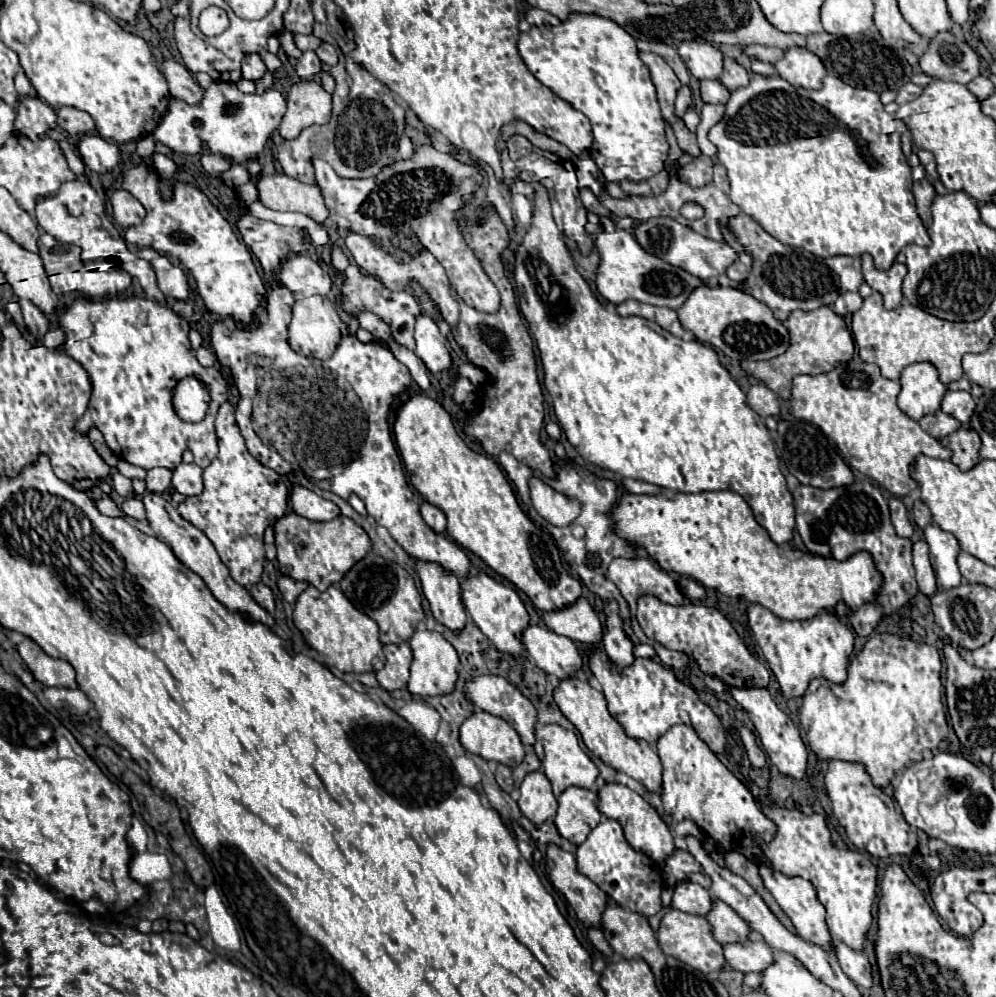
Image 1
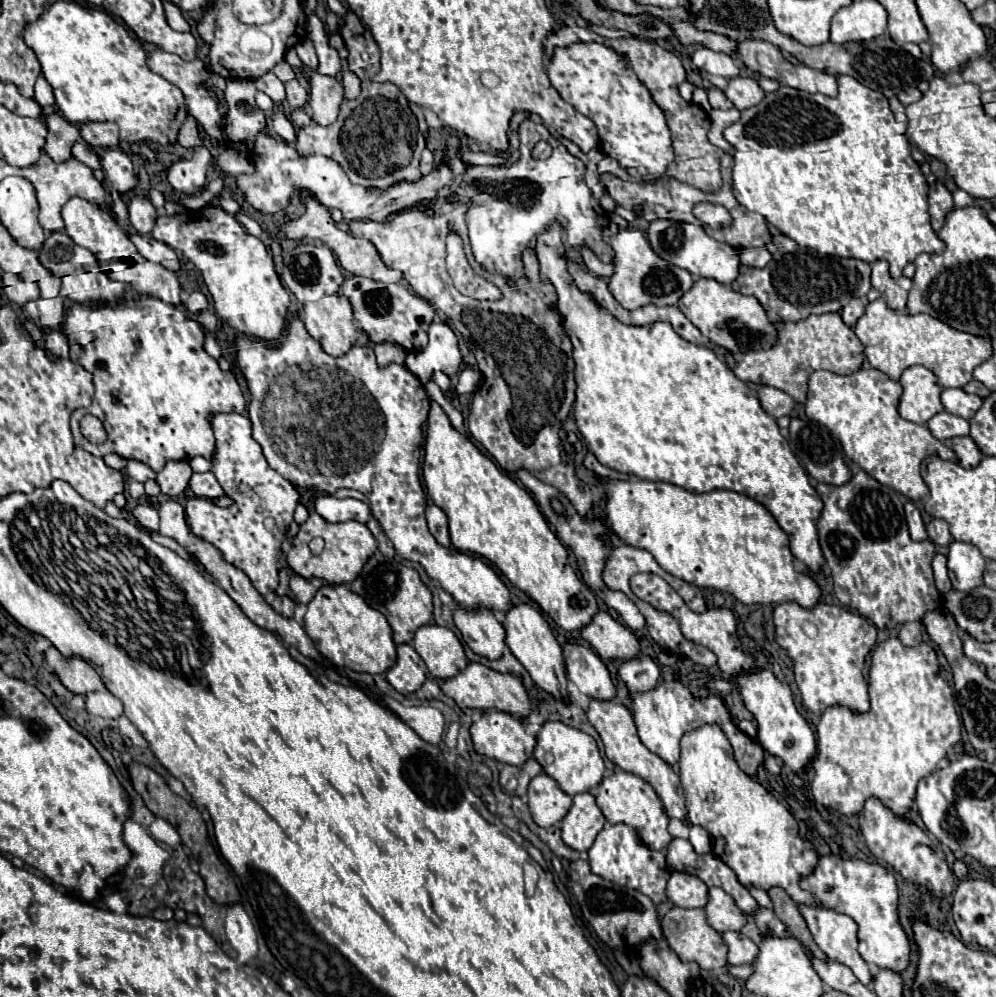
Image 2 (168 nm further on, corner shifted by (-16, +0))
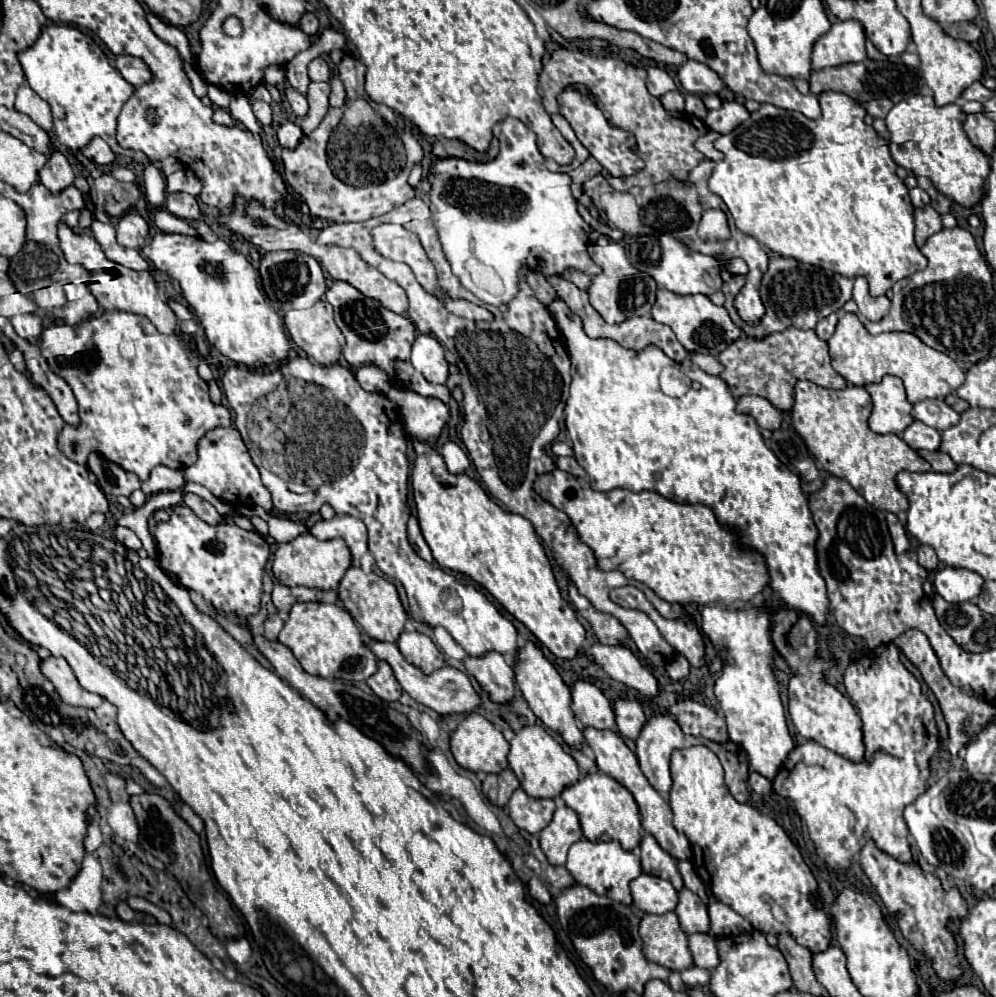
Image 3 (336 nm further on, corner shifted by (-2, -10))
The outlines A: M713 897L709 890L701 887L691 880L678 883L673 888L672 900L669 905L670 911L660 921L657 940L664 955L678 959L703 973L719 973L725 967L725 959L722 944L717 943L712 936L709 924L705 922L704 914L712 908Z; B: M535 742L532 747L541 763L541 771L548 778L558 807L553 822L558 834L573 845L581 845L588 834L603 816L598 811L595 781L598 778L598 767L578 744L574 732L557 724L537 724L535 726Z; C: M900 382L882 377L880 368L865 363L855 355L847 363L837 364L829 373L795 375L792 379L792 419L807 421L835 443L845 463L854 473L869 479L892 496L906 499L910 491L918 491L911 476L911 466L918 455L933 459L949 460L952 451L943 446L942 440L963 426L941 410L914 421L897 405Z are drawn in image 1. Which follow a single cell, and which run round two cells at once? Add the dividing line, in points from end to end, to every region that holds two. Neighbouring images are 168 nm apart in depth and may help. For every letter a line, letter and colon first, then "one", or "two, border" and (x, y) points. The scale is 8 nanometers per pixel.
A: two, border (671, 908), (687, 912), (702, 916)
B: two, border (593, 789), (572, 785), (568, 786), (557, 798)
C: two, border (918, 421), (930, 435), (941, 441)

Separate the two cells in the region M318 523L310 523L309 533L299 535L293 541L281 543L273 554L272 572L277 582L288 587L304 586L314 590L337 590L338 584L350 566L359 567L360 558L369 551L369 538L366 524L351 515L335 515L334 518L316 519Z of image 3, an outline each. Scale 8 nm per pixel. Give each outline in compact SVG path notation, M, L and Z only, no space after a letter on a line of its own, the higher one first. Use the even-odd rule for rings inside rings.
M335 515L334 518L330 518L329 520L318 518L316 521L318 523L314 523L314 525L310 523L309 532L311 535L314 535L314 537L321 539L322 541L343 539L352 554L352 566L359 567L360 558L369 551L369 538L366 524L360 519L357 519L357 517L352 517L351 515Z
M310 532L299 535L288 543L279 544L273 555L272 572L275 580L288 587L337 590L346 570L352 566L352 554L343 539L322 541Z

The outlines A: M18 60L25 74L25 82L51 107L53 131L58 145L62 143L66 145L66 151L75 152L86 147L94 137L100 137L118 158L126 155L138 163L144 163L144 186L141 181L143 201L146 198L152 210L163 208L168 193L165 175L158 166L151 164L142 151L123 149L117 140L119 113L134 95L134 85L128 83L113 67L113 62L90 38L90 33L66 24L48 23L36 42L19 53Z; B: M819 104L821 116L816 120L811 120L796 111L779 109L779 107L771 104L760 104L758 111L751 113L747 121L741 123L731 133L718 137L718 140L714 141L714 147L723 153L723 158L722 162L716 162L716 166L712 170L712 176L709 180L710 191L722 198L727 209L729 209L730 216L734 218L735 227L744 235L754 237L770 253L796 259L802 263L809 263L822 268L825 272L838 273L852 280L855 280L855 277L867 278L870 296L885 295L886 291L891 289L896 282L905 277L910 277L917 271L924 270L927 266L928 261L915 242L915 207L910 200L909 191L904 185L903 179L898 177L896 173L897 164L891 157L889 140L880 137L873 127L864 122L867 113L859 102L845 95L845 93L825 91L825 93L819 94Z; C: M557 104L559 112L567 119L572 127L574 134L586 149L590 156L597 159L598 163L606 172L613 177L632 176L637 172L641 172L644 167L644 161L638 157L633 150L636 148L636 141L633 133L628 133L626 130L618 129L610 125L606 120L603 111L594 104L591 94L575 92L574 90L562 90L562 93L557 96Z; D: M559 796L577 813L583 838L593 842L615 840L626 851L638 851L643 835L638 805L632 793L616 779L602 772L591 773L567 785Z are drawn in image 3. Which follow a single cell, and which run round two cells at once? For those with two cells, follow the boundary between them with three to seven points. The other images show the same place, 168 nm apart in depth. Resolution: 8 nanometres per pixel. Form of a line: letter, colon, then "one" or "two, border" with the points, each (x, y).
A: one
B: one
C: one
D: one

